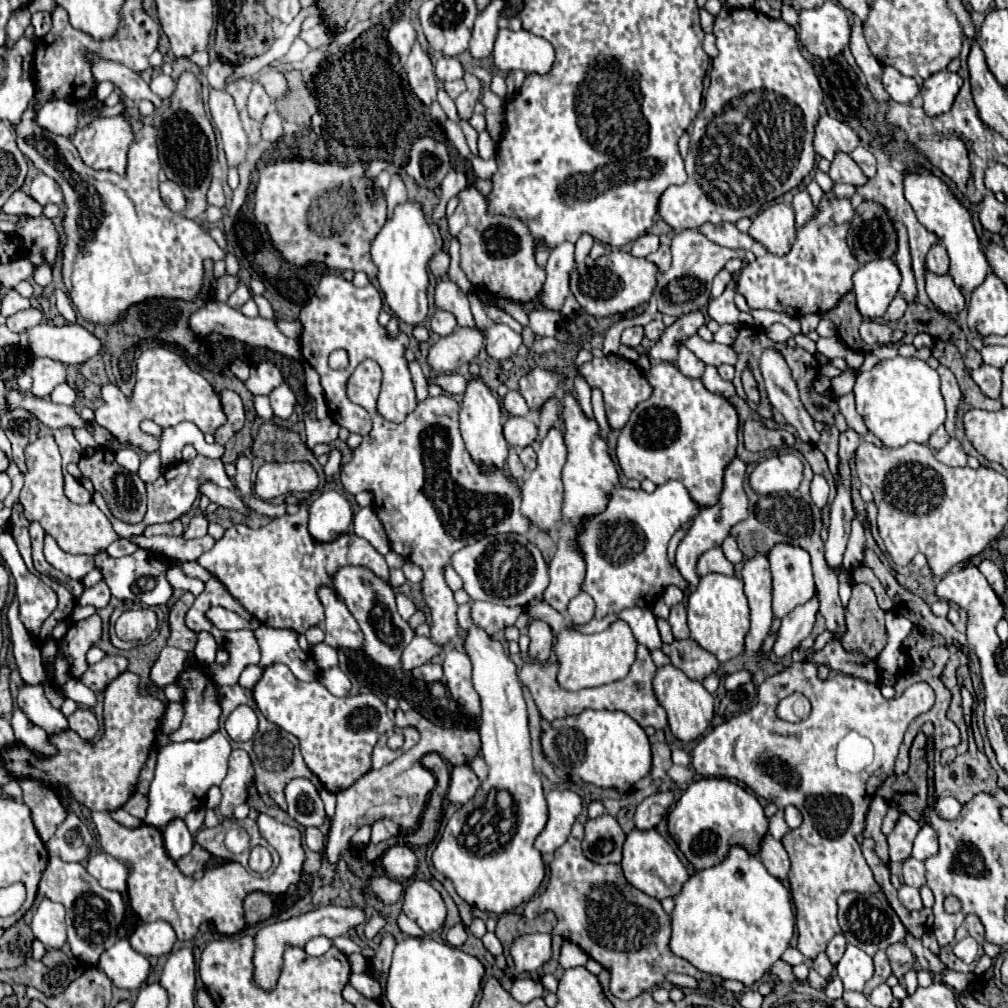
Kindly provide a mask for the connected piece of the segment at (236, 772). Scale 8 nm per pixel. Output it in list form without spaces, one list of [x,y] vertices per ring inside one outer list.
[[[232,751],[228,775],[224,777],[220,789],[222,789],[222,801],[218,811],[224,817],[232,817],[232,811],[236,805],[246,803],[248,799],[248,787],[254,785],[254,765],[246,751]]]

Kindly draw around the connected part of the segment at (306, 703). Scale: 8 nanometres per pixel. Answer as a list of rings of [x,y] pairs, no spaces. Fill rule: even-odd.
[[[282,663],[264,669],[260,681],[254,685],[254,699],[270,723],[276,723],[298,739],[306,767],[330,793],[348,789],[368,773],[376,741],[394,729],[394,713],[374,693],[334,697],[320,681],[300,681]]]

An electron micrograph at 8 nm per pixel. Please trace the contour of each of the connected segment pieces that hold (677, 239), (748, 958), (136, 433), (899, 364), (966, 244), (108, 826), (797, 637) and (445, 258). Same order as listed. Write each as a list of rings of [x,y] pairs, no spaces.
[[[692,229],[676,233],[670,249],[672,249],[672,267],[666,273],[658,275],[654,299],[656,299],[656,307],[660,313],[680,317],[680,315],[698,311],[708,305],[714,275],[726,265],[728,259],[736,257],[736,251],[724,249],[724,247],[712,243],[704,235],[700,235]]]
[[[732,845],[724,861],[714,867],[696,871],[674,897],[674,911],[672,911],[672,939],[670,949],[678,957],[690,961],[696,969],[720,975],[724,979],[742,981],[746,987],[752,987],[762,979],[764,973],[772,967],[774,961],[782,957],[786,947],[792,941],[796,917],[792,911],[790,891],[786,885],[768,873],[764,863],[758,855],[752,855],[742,845]]]
[[[164,345],[149,348],[140,355],[132,397],[126,397],[114,383],[106,383],[102,385],[102,399],[104,405],[96,409],[96,423],[106,427],[122,445],[132,445],[146,453],[150,453],[150,435],[140,429],[142,419],[152,419],[160,427],[190,421],[202,433],[214,433],[226,421],[220,397],[212,385],[192,371],[180,353]]]
[[[886,359],[870,371],[862,371],[854,385],[856,409],[864,417],[866,427],[884,443],[884,447],[902,447],[908,441],[928,443],[930,435],[944,423],[946,409],[940,393],[936,369],[920,359]]]
[[[912,171],[904,179],[906,187],[906,201],[912,205],[918,221],[932,231],[940,243],[946,247],[950,255],[950,275],[954,277],[954,283],[964,291],[974,291],[988,273],[988,263],[982,253],[980,239],[974,231],[970,213],[956,201],[956,197],[950,193],[950,189],[942,183],[940,177],[932,175],[930,171]]]
[[[90,811],[90,817],[100,835],[102,849],[112,857],[120,857],[122,861],[132,861],[132,877],[128,877],[128,897],[130,897],[132,909],[140,915],[144,923],[156,921],[156,919],[168,921],[180,941],[194,939],[198,927],[204,921],[212,921],[222,935],[234,935],[242,931],[246,925],[244,913],[242,913],[242,901],[248,893],[262,891],[270,895],[280,895],[280,893],[286,893],[286,889],[292,883],[298,883],[302,875],[304,849],[302,849],[300,831],[264,813],[258,817],[258,827],[262,835],[290,835],[290,847],[274,845],[280,855],[280,863],[274,869],[274,873],[268,877],[254,877],[240,863],[228,863],[228,865],[207,868],[200,879],[184,876],[176,863],[168,857],[162,841],[162,831],[158,827],[140,825],[140,827],[128,829],[116,823],[106,811]]]
[[[818,595],[812,597],[808,603],[792,609],[780,625],[780,637],[774,645],[774,653],[778,657],[784,657],[792,653],[802,639],[806,639],[814,627],[814,619],[818,613]]]
[[[440,251],[430,259],[430,271],[434,277],[444,277],[448,273],[448,263],[450,263],[450,255]]]

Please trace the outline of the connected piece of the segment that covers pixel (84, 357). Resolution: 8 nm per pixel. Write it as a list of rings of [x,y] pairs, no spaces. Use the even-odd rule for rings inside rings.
[[[40,323],[28,329],[28,347],[38,357],[50,357],[64,365],[80,365],[98,355],[102,341],[82,325],[48,325]]]

